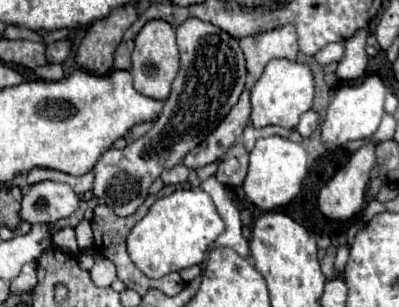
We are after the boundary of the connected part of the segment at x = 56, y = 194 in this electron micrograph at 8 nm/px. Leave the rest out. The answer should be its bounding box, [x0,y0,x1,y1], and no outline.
[21,182,79,224]

